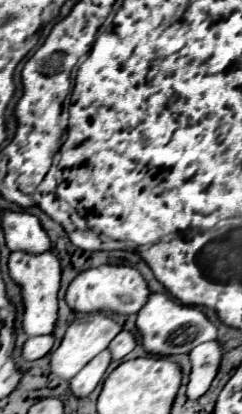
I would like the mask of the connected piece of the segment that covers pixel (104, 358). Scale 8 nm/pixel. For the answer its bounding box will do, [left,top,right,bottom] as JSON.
[70,349,112,397]

